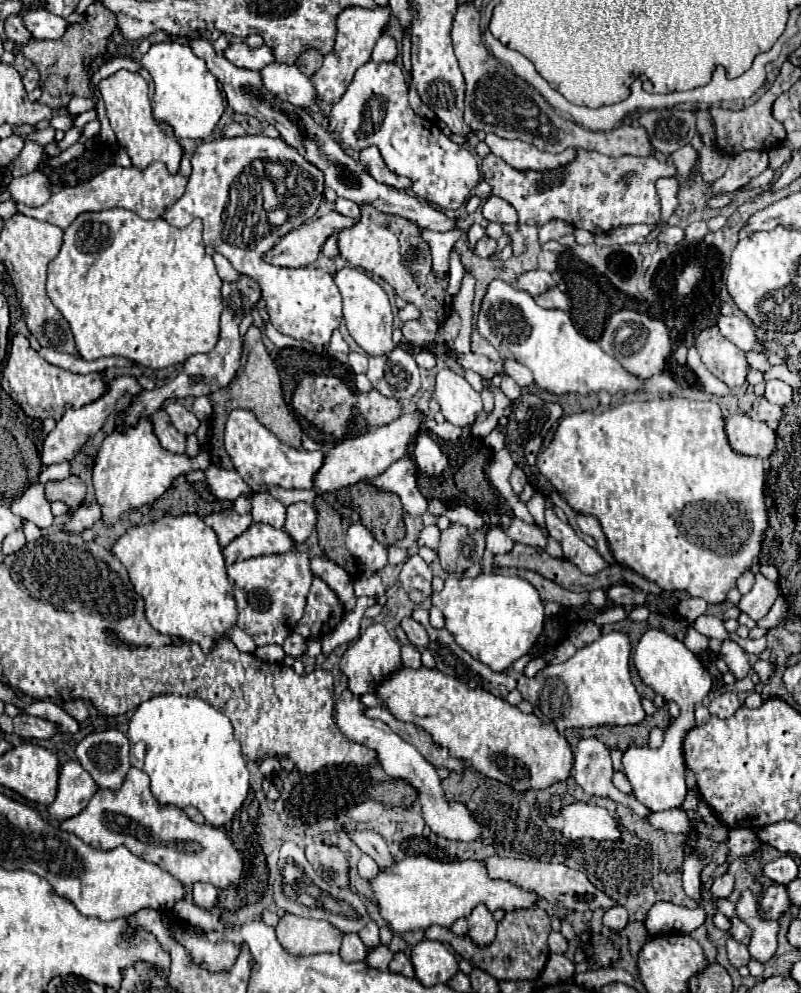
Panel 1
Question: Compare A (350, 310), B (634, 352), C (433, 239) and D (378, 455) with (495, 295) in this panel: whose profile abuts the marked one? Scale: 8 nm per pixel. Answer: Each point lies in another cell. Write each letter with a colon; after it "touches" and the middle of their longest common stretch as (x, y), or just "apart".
A: apart
B: touches (619, 362)
C: apart
D: apart

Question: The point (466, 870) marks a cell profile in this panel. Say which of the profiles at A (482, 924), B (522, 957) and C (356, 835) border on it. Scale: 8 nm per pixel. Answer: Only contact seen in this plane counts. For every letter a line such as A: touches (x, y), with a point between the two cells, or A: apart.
A: touches (477, 905)
B: touches (520, 907)
C: touches (389, 865)

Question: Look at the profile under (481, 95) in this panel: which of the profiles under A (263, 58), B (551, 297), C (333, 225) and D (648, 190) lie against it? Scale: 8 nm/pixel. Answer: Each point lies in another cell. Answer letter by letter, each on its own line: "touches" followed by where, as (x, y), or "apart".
A: apart
B: apart
C: apart
D: touches (613, 156)

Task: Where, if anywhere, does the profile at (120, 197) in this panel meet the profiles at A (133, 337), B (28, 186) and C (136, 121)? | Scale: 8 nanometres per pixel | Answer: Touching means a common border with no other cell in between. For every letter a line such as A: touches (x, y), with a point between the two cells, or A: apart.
A: touches (112, 208)
B: touches (35, 206)
C: touches (152, 162)

